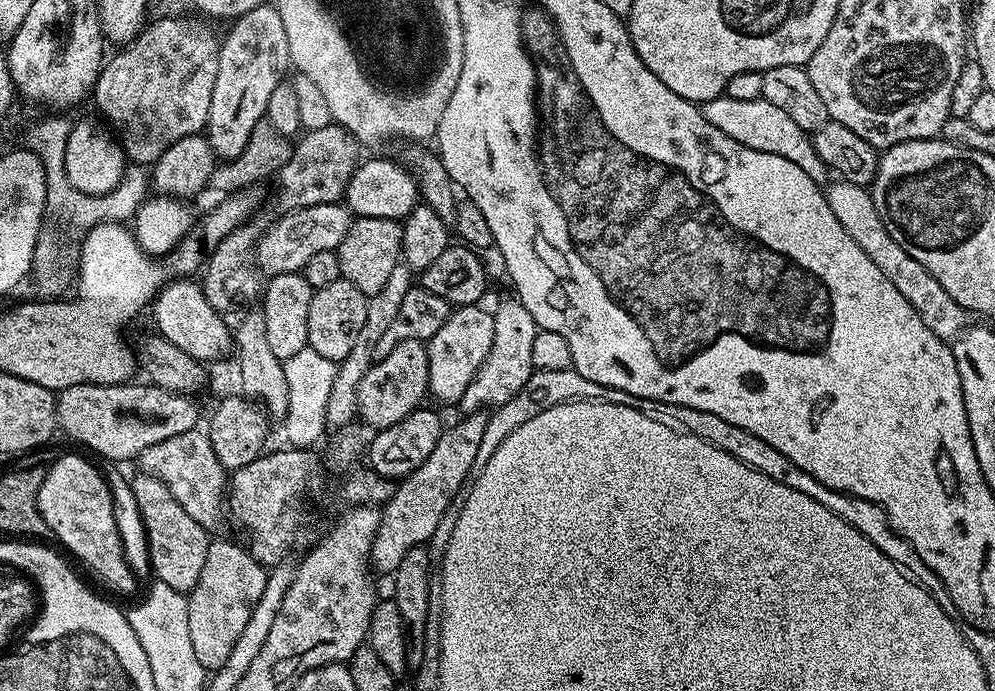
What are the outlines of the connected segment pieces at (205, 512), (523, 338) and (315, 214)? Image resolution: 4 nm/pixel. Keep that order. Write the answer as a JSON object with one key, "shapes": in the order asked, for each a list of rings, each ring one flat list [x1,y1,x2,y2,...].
{"shapes":[[[194,427,186,434,174,434,174,438,166,438,166,442,158,442,140,453,138,463,147,475,155,476,168,487,170,494,178,498,182,510,186,510,194,522,206,529,215,529,220,512,222,516,230,476,222,462,218,462,218,454,214,454,214,446,210,446,207,431]],[[519,298,504,300,493,309,494,339,491,353,471,379,466,393,460,399,459,409,463,413,481,411,506,403,529,381,530,374,536,371,533,366,533,344,538,331,533,316]],[[343,203,319,204,309,208,293,208,283,213,281,220,276,220,256,241,254,259,261,271,269,277,287,272,300,272,314,258,314,254,322,254,322,250,335,252,342,238,350,230,354,219]]]}

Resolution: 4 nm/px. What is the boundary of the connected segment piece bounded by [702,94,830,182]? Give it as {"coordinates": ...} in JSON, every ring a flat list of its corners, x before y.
{"coordinates":[[725,94,707,100,702,105,702,111,710,126,718,126,722,134,730,134,734,142,742,142,742,146,750,146,750,150,762,150,762,154,778,154,781,158,794,162,794,166,802,166,802,170,806,170,806,174,810,174,810,178,817,182,829,179,830,169,822,162,822,158,818,158,818,150,814,150,811,135,804,132,802,126,798,126,798,122,786,114,786,110,774,106,774,102,763,98,745,102]]}

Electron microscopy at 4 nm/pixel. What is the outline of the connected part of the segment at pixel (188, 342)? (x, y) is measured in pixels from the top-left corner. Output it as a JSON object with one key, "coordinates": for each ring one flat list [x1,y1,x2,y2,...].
{"coordinates":[[176,278,164,285,156,293,155,300,150,305,150,312,154,314,157,333,173,342,180,350,190,354,200,363,218,358,227,351,231,351,234,336,231,327,224,322,225,317,210,302,206,302,204,289,192,278]]}

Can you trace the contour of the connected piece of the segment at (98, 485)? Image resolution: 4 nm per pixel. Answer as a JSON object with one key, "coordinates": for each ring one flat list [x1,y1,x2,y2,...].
{"coordinates":[[64,456,56,460,44,474,42,490,38,490,38,510,49,533,57,536,82,563,93,568,108,588,128,596,138,581,123,554,122,539,114,520,111,490,105,473,80,456]]}

